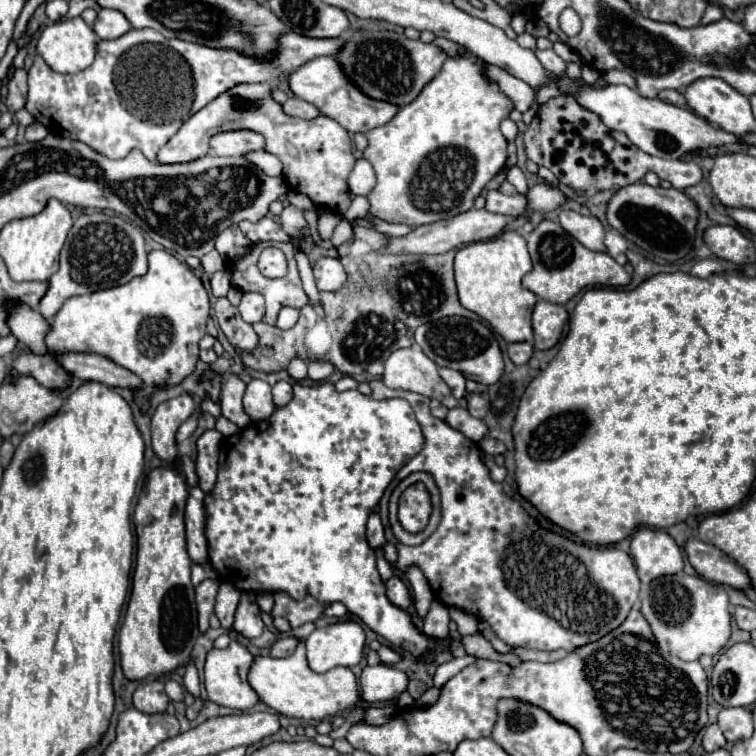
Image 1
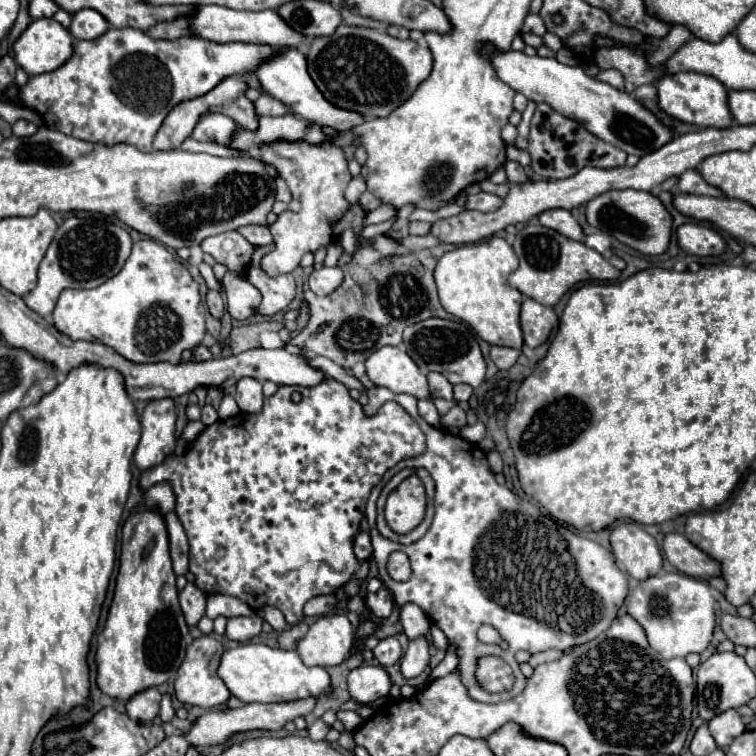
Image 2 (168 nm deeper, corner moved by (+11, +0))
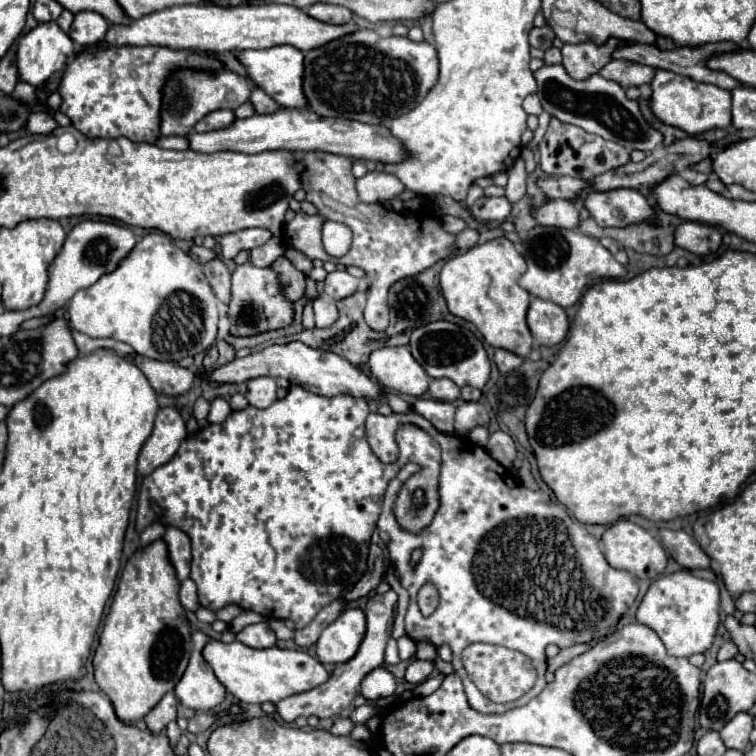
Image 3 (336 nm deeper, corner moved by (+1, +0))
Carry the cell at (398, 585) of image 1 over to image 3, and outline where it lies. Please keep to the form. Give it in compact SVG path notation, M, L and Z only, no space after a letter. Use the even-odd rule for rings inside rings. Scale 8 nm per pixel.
M388 590L386 594L376 594L368 600L366 604L366 618L368 618L368 630L366 630L366 638L362 640L356 656L344 664L338 664L334 668L334 672L330 674L330 678L312 688L312 690L306 690L306 692L300 692L300 694L294 694L290 698L284 698L280 700L276 706L278 706L278 714L286 720L286 722L294 722L298 716L318 716L318 718L332 718L336 714L340 714L344 708L348 708L356 694L358 694L358 688L360 688L360 682L362 678L372 672L374 668L380 668L384 664L384 648L386 648L386 642L392 634L392 618L394 618L394 608L396 608L396 592L394 590Z

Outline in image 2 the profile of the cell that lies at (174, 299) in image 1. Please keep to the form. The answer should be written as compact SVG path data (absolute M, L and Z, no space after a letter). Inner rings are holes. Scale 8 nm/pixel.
M138 240L124 268L92 290L64 290L52 312L54 328L70 340L100 342L132 362L178 364L186 348L202 342L204 306L198 284L174 254L154 240Z

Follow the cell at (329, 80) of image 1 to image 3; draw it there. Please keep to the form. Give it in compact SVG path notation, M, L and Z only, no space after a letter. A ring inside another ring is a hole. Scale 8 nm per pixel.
M274 46L266 50L240 50L236 58L246 68L250 80L262 88L274 102L284 108L304 108L306 98L302 94L302 72L304 72L304 56L294 46Z

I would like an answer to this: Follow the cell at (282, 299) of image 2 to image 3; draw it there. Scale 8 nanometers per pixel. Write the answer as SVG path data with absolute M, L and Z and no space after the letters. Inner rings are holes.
M280 256L280 258L272 264L272 268L280 274L280 282L284 284L284 294L286 294L292 302L296 302L298 298L302 298L304 288L306 288L306 276L304 276L300 270L296 270L296 268L290 264L290 260L284 258L284 256Z

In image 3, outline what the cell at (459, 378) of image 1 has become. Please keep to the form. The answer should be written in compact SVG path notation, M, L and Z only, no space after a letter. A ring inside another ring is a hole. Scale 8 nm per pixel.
M436 378L436 380L430 380L428 394L430 394L434 400L456 402L456 400L460 398L460 388L458 388L452 380L448 380L448 378Z

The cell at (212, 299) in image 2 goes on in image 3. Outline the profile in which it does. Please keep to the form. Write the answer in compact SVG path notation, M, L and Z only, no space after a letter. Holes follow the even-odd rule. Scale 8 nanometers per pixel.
M216 256L208 264L204 264L204 274L206 274L206 280L212 286L216 298L222 304L228 304L230 302L230 272L228 272L224 260Z

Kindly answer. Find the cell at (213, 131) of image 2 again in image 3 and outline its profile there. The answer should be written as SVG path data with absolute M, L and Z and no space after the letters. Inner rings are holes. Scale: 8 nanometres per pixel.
M214 110L210 114L206 114L196 126L196 132L208 132L208 130L218 130L218 128L226 128L226 124L234 122L234 112L232 110Z

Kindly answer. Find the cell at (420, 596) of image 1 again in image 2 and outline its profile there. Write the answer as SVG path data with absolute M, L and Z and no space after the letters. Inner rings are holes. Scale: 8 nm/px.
M412 602L404 604L398 608L400 612L400 624L404 628L404 634L412 640L412 638L418 638L422 634L428 634L430 630L430 620L426 618L426 614Z

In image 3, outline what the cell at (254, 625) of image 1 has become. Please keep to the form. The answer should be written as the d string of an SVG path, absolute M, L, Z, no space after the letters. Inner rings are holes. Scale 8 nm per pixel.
M260 622L260 624L252 624L252 626L246 626L242 632L236 634L236 638L250 646L250 648L272 648L276 646L276 634L270 630L270 626L266 622Z

